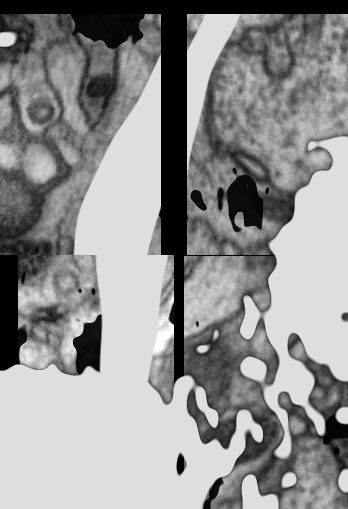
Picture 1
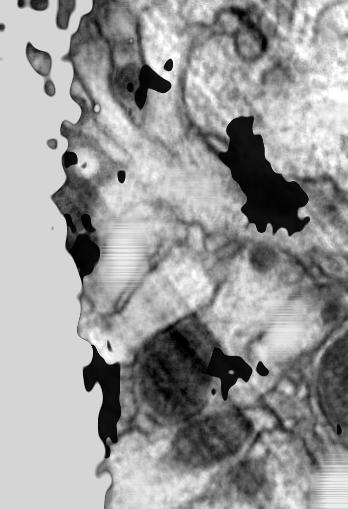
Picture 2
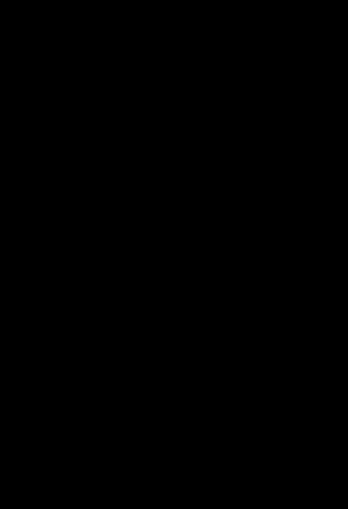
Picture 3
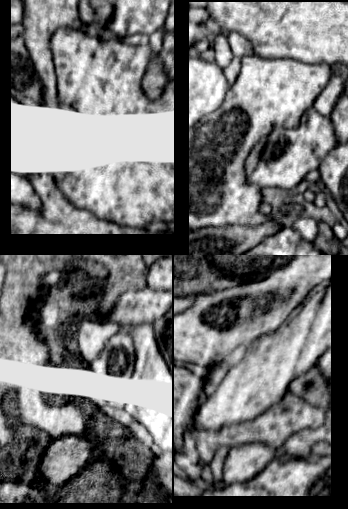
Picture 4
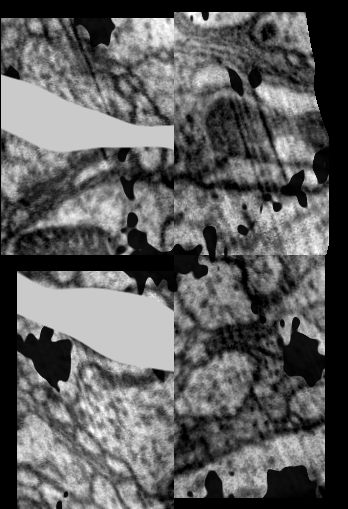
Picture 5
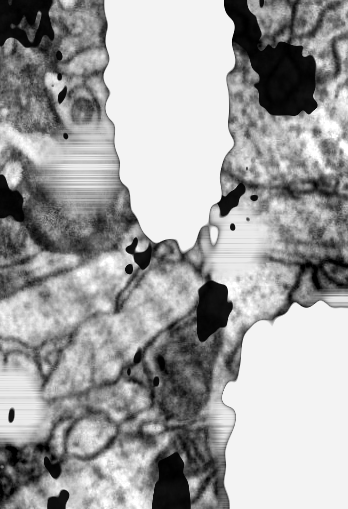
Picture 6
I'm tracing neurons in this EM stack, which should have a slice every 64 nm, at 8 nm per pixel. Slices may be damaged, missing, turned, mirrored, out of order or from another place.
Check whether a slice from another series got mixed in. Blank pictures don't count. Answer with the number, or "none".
5

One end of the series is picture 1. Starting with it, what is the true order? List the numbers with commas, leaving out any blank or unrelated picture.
1, 2, 6, 4

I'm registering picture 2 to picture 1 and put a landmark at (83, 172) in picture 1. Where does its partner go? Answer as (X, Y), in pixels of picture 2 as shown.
(131, 168)

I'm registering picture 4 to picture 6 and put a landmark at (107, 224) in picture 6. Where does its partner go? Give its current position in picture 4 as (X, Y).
(126, 494)

